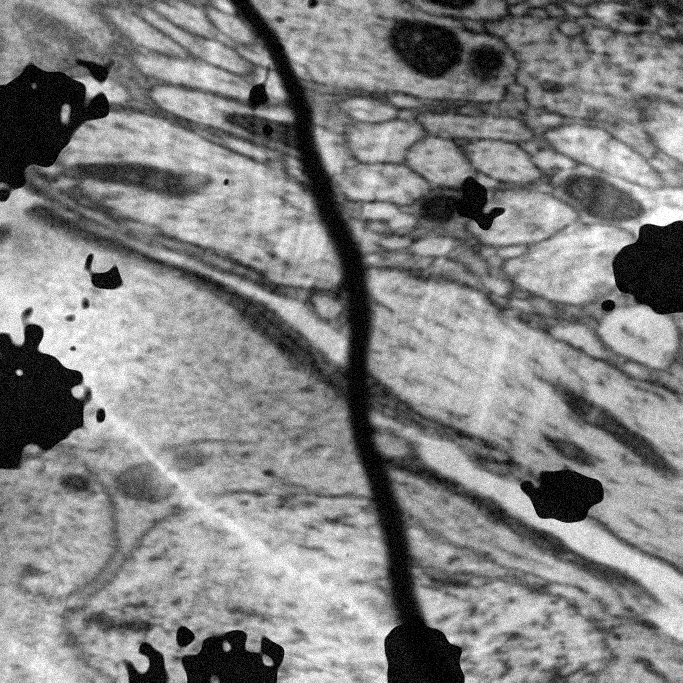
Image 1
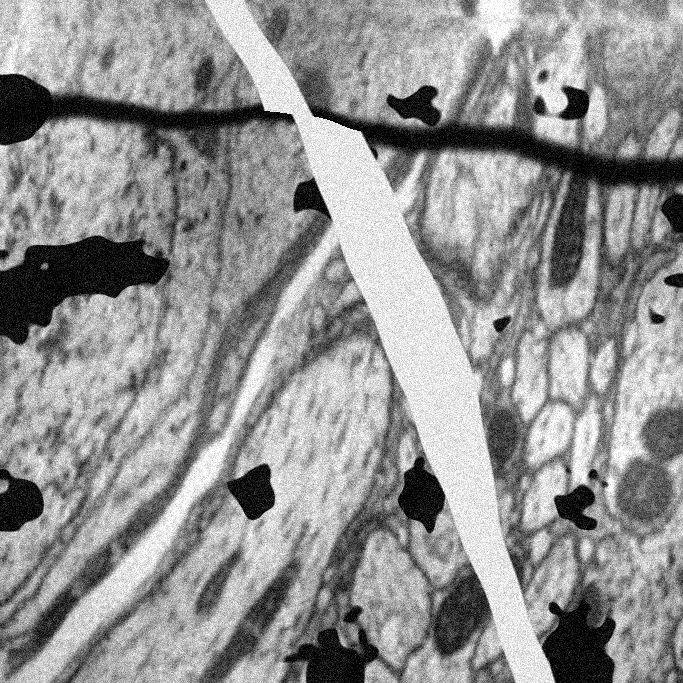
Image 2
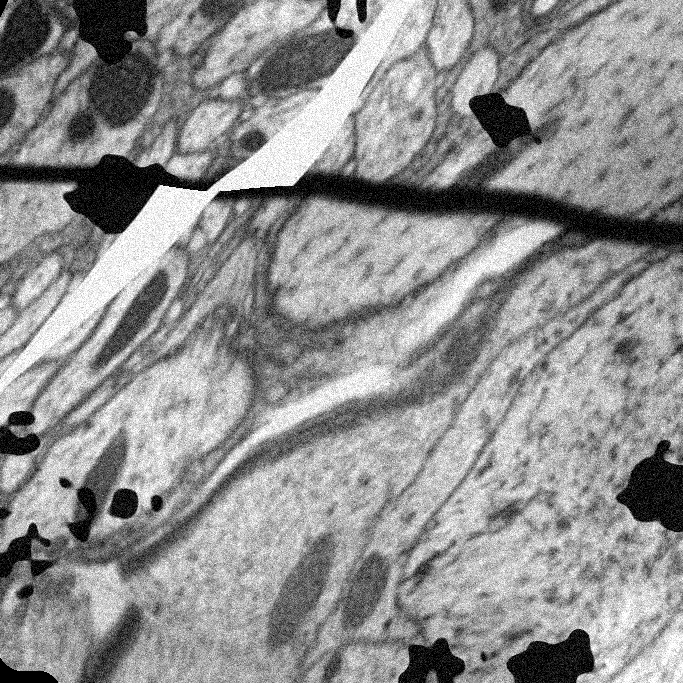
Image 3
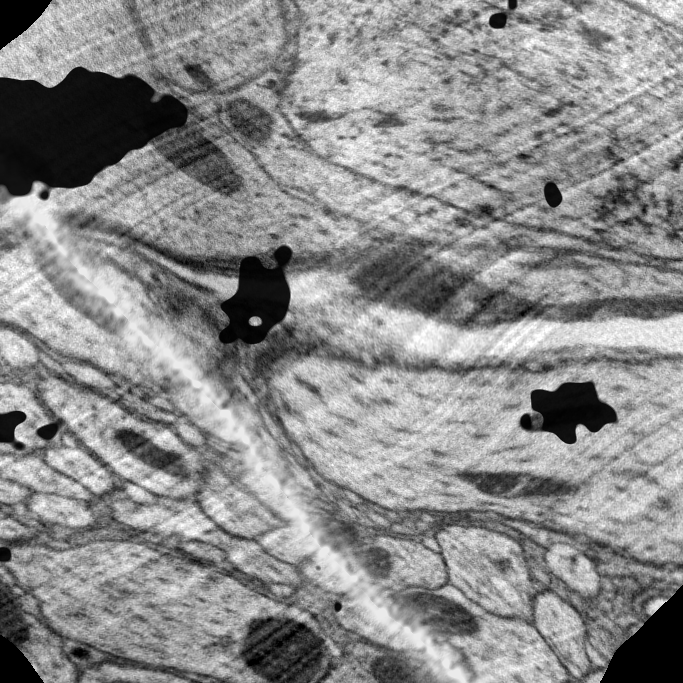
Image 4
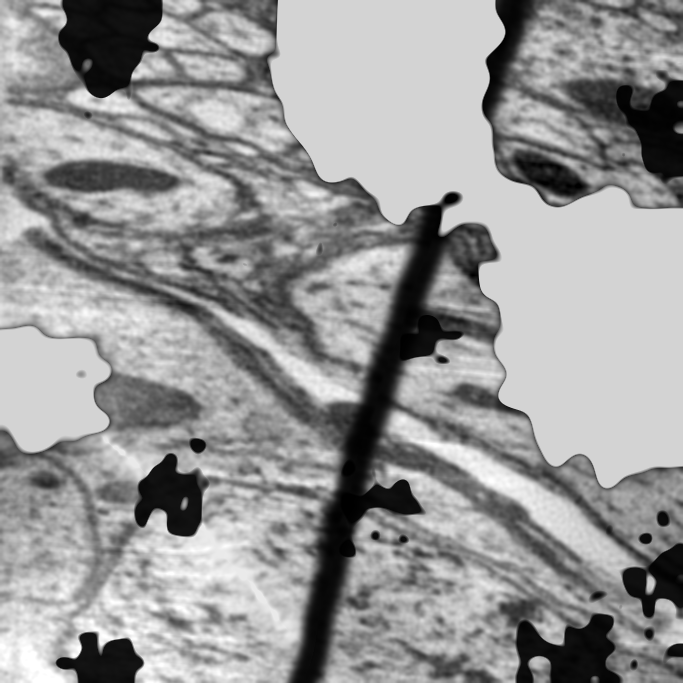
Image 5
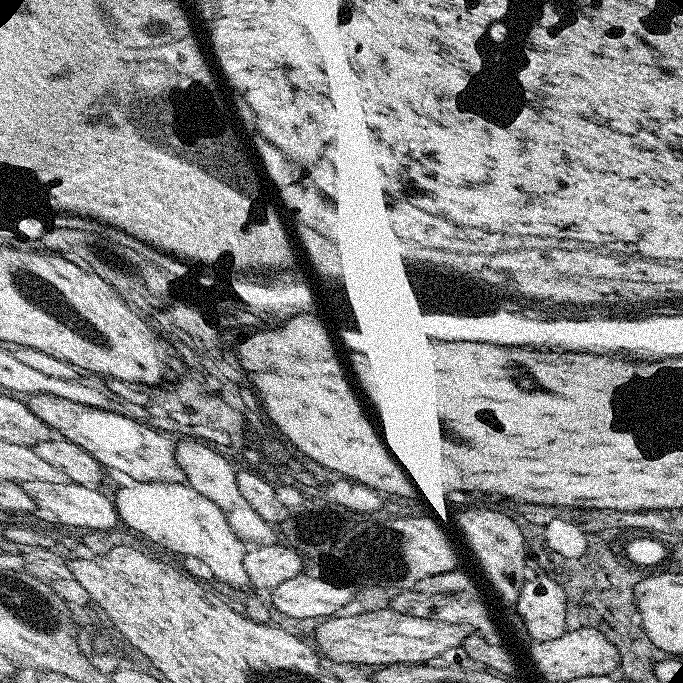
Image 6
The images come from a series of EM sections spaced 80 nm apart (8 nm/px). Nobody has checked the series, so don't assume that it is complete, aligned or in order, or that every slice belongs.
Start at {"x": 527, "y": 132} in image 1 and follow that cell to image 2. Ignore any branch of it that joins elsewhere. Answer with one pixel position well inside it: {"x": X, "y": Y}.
{"x": 587, "y": 428}

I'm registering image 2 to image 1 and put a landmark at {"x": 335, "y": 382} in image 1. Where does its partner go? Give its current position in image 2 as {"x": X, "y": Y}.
{"x": 270, "y": 293}

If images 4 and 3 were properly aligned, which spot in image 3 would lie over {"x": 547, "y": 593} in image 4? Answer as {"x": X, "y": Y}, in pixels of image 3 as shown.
{"x": 447, "y": 68}

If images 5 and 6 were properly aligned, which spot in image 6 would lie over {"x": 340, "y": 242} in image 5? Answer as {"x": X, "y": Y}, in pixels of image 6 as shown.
{"x": 268, "y": 413}

